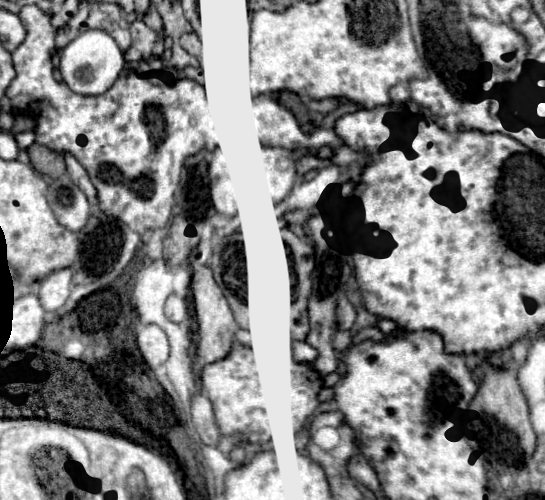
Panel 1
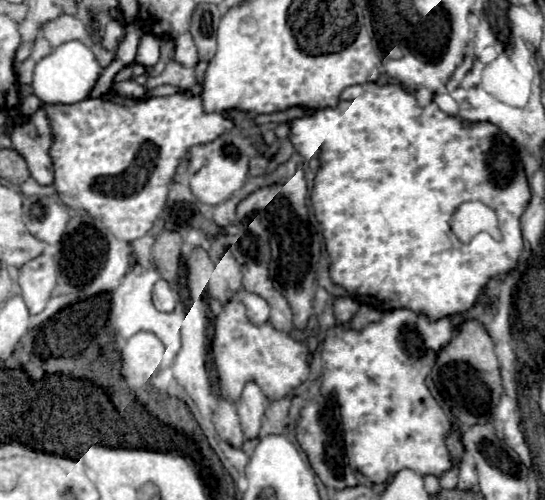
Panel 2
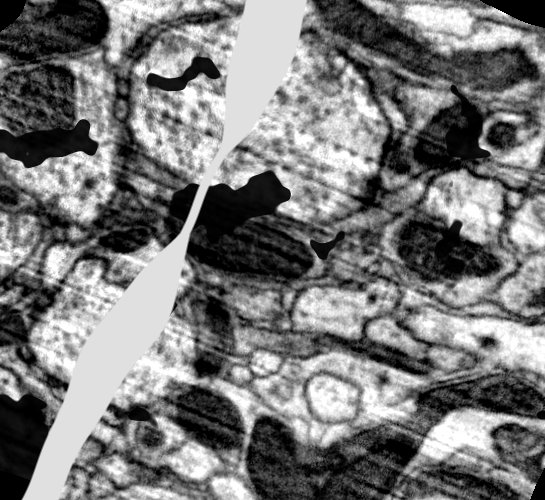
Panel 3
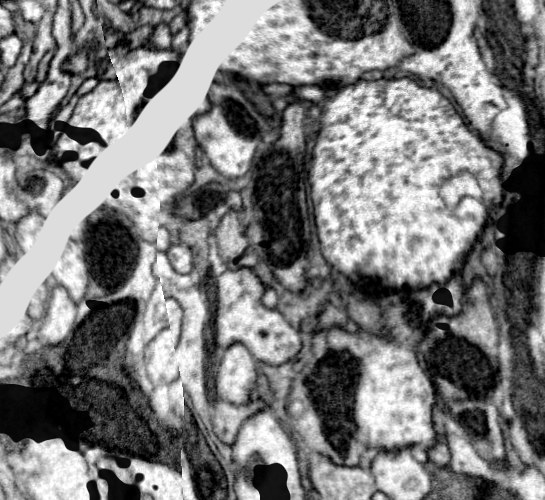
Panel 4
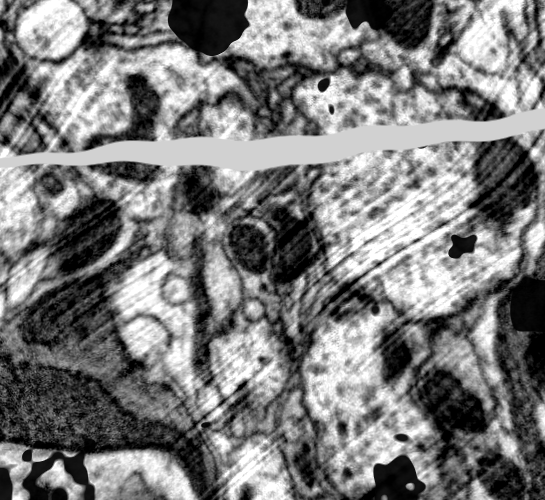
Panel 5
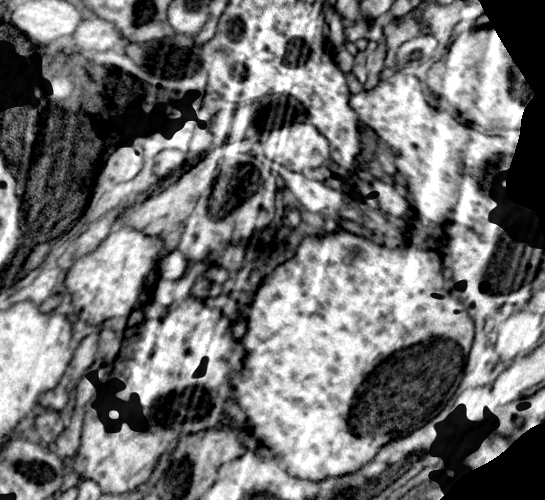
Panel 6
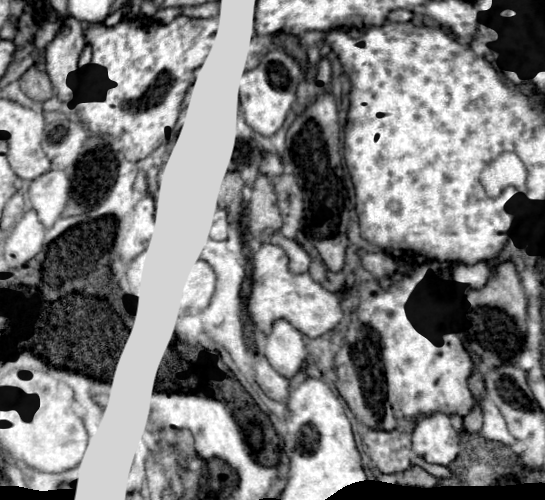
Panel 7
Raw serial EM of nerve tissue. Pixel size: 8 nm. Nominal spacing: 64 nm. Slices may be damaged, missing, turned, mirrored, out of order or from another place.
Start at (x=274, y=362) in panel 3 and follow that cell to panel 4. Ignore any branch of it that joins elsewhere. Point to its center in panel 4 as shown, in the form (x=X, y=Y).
(x=181, y=257)

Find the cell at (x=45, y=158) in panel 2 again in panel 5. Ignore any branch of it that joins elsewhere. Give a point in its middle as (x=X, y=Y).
(x=51, y=139)

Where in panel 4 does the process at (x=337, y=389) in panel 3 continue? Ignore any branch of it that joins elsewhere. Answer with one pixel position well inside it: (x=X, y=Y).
(x=164, y=355)

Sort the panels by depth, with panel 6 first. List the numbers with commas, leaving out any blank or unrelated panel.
6, 1, 5, 2, 7, 4, 3

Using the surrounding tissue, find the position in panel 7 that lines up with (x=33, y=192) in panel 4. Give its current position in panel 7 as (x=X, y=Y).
(x=58, y=145)

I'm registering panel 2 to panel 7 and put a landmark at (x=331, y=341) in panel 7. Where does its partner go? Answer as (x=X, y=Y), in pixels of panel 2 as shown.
(x=295, y=395)

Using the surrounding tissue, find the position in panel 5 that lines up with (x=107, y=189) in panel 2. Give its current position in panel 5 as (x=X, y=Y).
(x=123, y=168)

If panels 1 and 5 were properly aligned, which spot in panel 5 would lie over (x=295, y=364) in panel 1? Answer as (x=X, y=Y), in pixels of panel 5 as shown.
(x=267, y=340)

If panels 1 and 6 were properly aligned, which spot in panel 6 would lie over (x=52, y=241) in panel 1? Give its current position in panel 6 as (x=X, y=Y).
(x=148, y=10)

